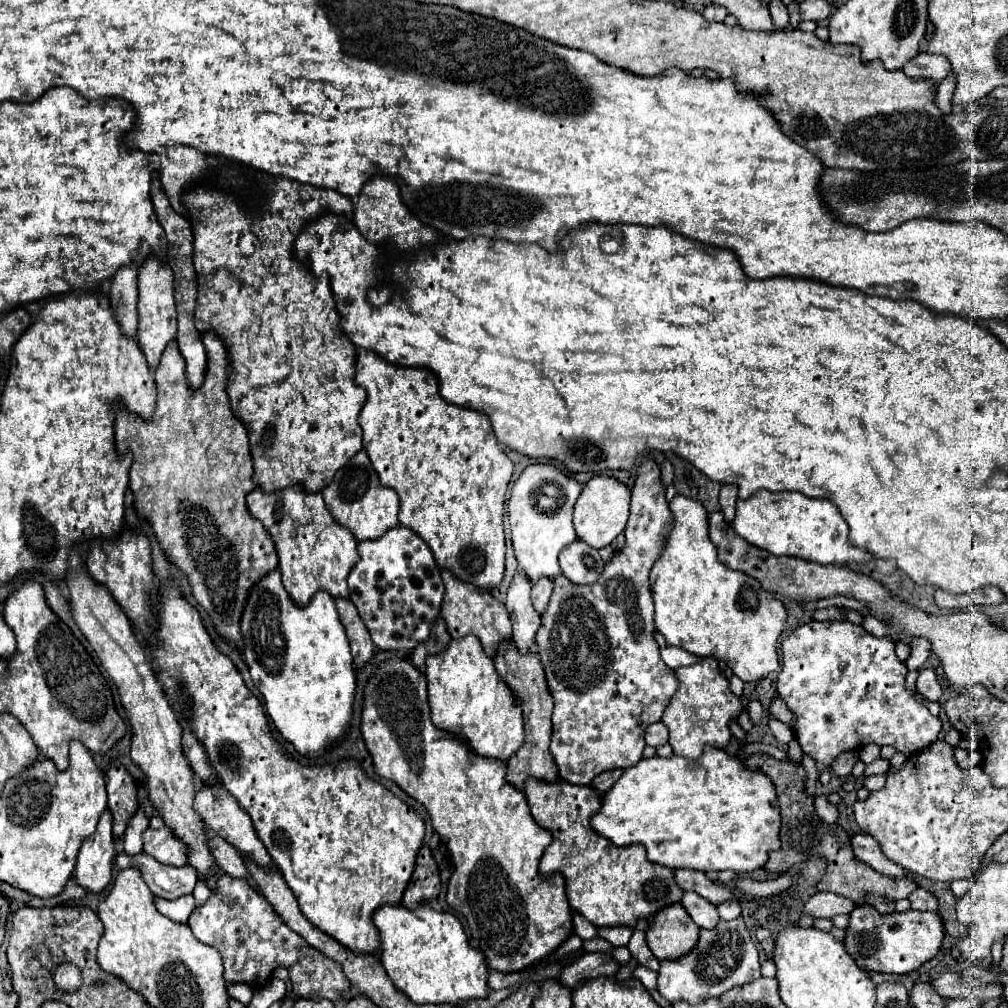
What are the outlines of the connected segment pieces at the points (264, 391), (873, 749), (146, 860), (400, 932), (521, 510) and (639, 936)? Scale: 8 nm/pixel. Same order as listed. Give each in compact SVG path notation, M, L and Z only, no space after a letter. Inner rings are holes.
M248 170L256 180L258 180L258 192L260 192L260 206L258 204L242 204L238 196L218 188L218 186L198 186L192 188L186 194L186 208L192 216L192 228L194 228L194 268L198 274L198 300L196 300L196 328L200 332L216 332L216 336L224 342L230 358L230 374L228 374L228 384L226 384L226 394L230 398L232 412L244 422L248 428L248 438L250 438L250 454L254 460L254 484L262 492L276 492L288 486L302 486L308 492L320 492L324 486L328 486L334 478L334 474L346 466L346 462L362 450L362 428L358 426L358 414L364 406L366 392L354 384L354 374L356 374L356 354L358 348L348 342L344 330L340 328L340 316L336 312L336 302L330 292L330 282L326 276L316 278L308 268L304 268L298 260L292 260L292 248L296 236L302 232L304 224L316 218L322 212L334 212L334 214L346 214L348 220L352 220L352 202L348 196L342 196L334 190L317 188L308 184L301 184L286 178L278 178L272 175Z
M868 744L868 746L864 746L864 748L860 750L858 758L860 758L864 764L870 764L870 762L878 760L878 758L880 758L880 746L876 746L876 744Z
M144 852L135 856L121 853L116 857L115 864L120 870L138 868L152 894L166 900L176 900L184 894L192 894L198 880L198 874L192 866L174 868L150 858Z
M428 904L418 906L416 910L408 910L406 906L382 906L374 912L374 924L380 930L382 946L380 946L380 962L394 982L394 986L410 998L414 1004L460 1004L474 998L488 998L488 964L484 962L484 954L474 950L468 944L464 928L460 920L452 914L438 914Z
M532 464L514 482L508 502L510 538L518 566L530 582L538 582L540 578L554 580L562 574L558 564L558 554L560 550L570 546L570 542L576 540L576 532L572 526L572 510L578 494L580 494L580 484L552 464ZM546 484L558 488L556 498L546 498L540 492L540 488Z
M638 920L636 928L634 928L634 934L632 934L630 942L628 942L628 950L630 950L632 958L634 958L640 966L646 966L646 968L658 972L660 962L656 962L654 954L650 952L648 944L646 944L646 930L648 930L648 924L650 924L650 920Z

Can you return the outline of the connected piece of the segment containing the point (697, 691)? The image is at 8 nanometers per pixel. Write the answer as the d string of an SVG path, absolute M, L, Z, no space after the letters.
M704 658L698 664L678 668L676 678L680 682L680 688L662 716L662 722L666 722L666 728L670 730L670 746L674 748L674 754L686 758L698 758L702 756L704 746L720 750L726 748L732 738L730 722L738 720L742 712L742 702L738 696L732 694L726 676L718 668L716 658Z

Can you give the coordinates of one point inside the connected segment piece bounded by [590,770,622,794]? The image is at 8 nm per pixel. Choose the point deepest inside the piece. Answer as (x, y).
(603, 782)

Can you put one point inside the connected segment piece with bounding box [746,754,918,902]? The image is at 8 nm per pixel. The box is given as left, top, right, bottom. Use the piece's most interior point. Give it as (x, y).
(803, 834)

